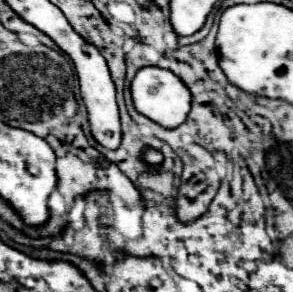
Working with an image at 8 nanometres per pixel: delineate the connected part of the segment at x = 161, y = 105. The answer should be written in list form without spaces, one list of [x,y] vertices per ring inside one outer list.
[[[142,67],[134,81],[132,81],[132,99],[134,99],[134,107],[138,113],[142,113],[144,117],[152,119],[154,123],[166,127],[166,129],[176,129],[180,127],[188,113],[190,113],[190,89],[182,83],[182,79],[178,75],[174,75],[168,69],[162,67]]]

